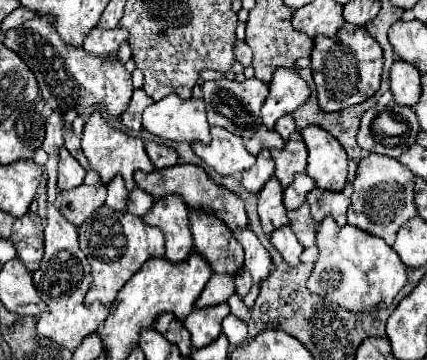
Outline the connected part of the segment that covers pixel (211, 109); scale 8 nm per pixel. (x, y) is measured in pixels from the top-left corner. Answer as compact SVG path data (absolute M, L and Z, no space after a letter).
M222 79L222 81L208 81L202 85L202 89L204 89L204 103L206 103L210 125L224 127L230 133L240 135L242 139L250 139L250 135L254 135L254 131L258 131L258 127L262 127L260 107L268 95L266 83L262 83L258 79L246 79L242 83Z

